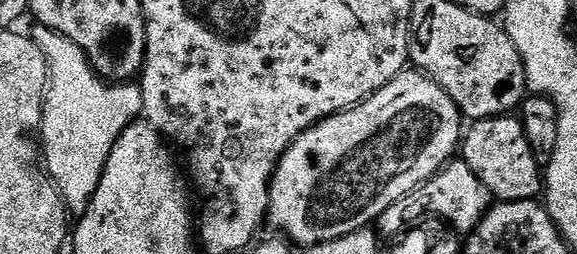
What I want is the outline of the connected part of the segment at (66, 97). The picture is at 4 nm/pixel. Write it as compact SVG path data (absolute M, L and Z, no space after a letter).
M37 24L35 28L36 30L31 30L30 36L48 60L50 78L44 98L44 117L40 120L38 130L38 137L44 140L42 157L44 153L44 161L48 164L47 176L59 189L69 214L79 215L85 213L88 204L92 202L92 196L98 191L98 183L110 159L110 151L114 151L114 143L118 143L122 131L126 131L126 127L143 114L142 91L136 83L109 83L92 68L88 56L73 41L66 39L61 33L55 33L45 25Z

